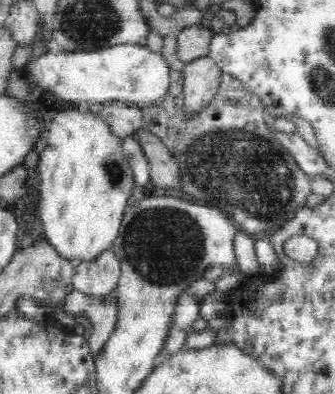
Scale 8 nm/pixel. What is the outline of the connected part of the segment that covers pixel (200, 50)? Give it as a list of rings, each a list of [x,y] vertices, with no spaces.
[[[200,25],[183,28],[177,32],[177,49],[174,58],[187,63],[207,56],[214,34],[212,30],[204,29]]]

